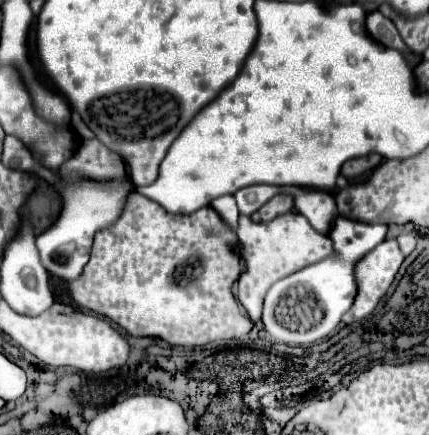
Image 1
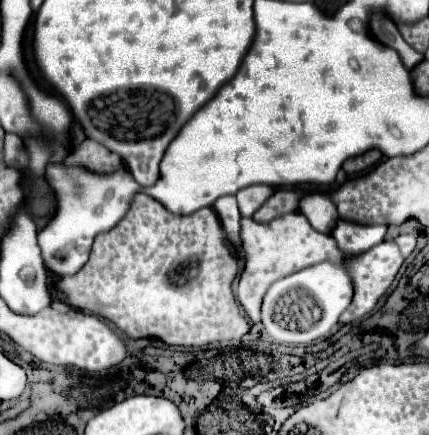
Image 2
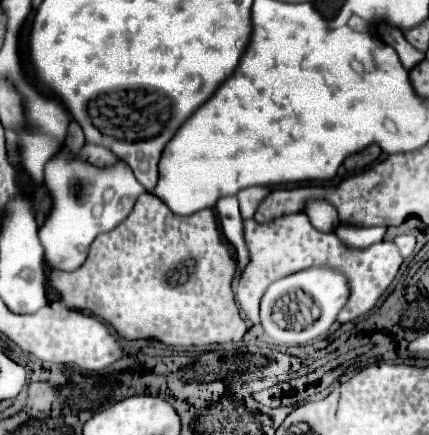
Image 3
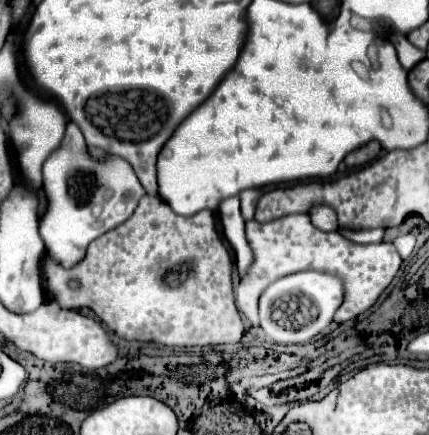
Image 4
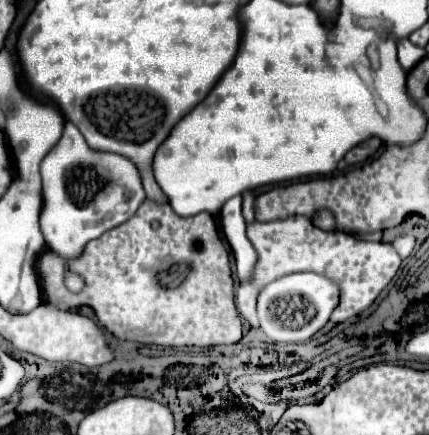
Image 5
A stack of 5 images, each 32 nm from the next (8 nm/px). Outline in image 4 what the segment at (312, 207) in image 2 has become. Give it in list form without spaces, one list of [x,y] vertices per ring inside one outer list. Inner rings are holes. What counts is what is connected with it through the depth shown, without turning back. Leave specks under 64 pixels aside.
[[[316,206],[314,210],[310,210],[310,218],[312,218],[314,226],[320,228],[320,230],[324,230],[324,232],[332,232],[332,230],[338,228],[336,214],[328,206]]]

